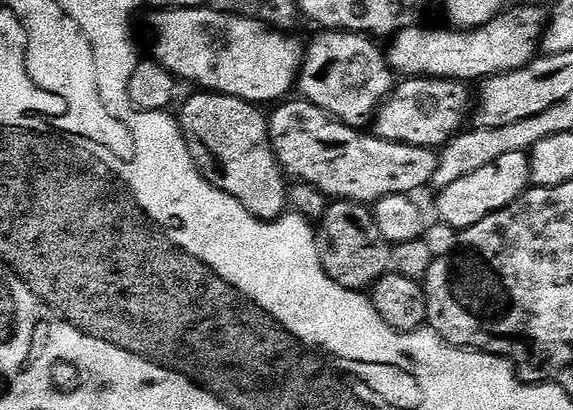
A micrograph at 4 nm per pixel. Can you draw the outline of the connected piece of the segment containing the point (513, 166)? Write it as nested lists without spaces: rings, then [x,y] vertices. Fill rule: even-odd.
[[[528,152],[502,154],[498,162],[490,162],[490,166],[482,166],[482,170],[474,170],[474,174],[466,174],[458,182],[441,189],[436,200],[436,212],[439,223],[457,230],[474,226],[474,222],[482,222],[490,214],[510,206],[518,197],[523,196],[532,184]]]

